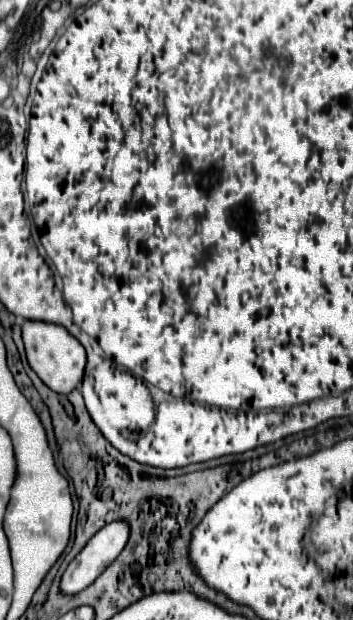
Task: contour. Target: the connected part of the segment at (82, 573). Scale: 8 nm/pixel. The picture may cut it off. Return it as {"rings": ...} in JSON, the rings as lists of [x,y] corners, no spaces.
{"rings":[[[111,522],[101,528],[87,546],[73,558],[61,576],[61,594],[79,594],[79,590],[91,586],[95,578],[121,554],[129,538],[125,522]]]}

